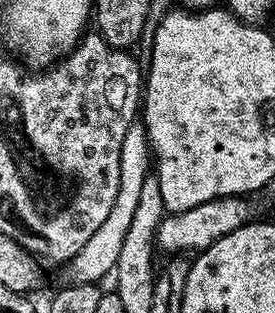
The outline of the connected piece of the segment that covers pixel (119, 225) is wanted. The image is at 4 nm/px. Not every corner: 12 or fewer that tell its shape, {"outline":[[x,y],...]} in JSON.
{"outline":[[128,127],[108,219],[69,262],[75,282],[109,278],[152,169],[146,127]]}

